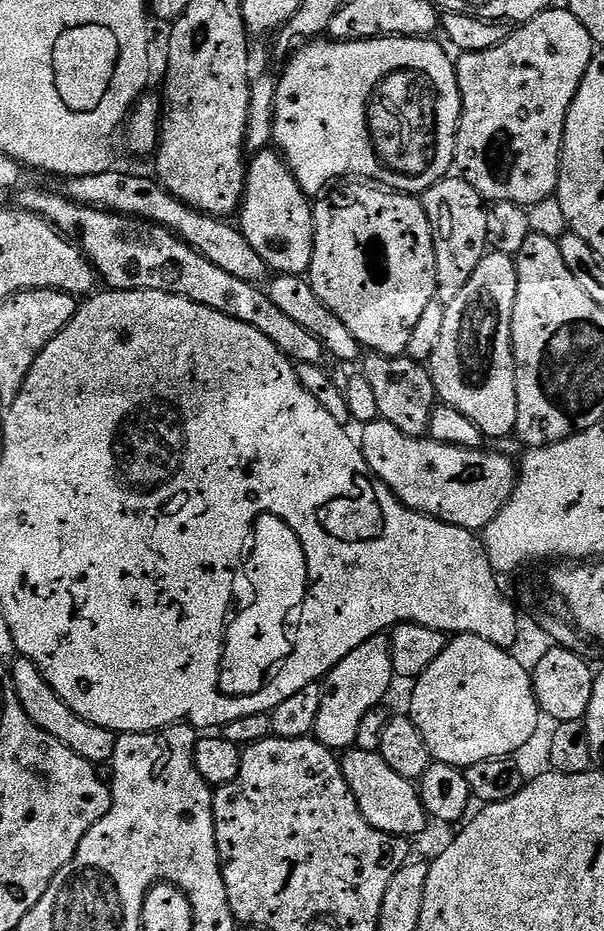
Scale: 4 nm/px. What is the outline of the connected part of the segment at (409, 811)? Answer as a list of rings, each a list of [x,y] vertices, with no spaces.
[[[353,747],[343,753],[340,769],[344,771],[346,782],[352,787],[354,798],[370,826],[389,832],[392,836],[413,838],[430,824],[430,817],[420,800],[417,785],[402,778],[402,774],[394,774],[394,770],[386,766],[379,752]]]

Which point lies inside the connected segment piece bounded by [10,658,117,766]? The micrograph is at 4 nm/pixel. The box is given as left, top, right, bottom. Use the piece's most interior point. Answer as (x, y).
(47, 711)

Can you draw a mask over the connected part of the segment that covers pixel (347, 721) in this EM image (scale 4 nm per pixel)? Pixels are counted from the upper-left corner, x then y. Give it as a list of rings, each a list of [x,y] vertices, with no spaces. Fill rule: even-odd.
[[[381,634],[362,642],[358,650],[346,654],[338,666],[328,673],[323,685],[324,697],[322,710],[318,710],[318,722],[314,733],[315,740],[322,746],[333,750],[348,750],[358,738],[358,730],[362,726],[362,718],[366,714],[377,711],[384,700],[384,695],[392,688],[394,673],[388,636]]]

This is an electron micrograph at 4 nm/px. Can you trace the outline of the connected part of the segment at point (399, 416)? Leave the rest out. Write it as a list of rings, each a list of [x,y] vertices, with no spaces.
[[[368,354],[363,357],[363,364],[362,374],[366,382],[374,386],[380,419],[390,422],[390,426],[398,426],[402,434],[427,437],[432,427],[432,411],[438,407],[431,371],[421,361],[412,360],[406,354],[402,356]]]

